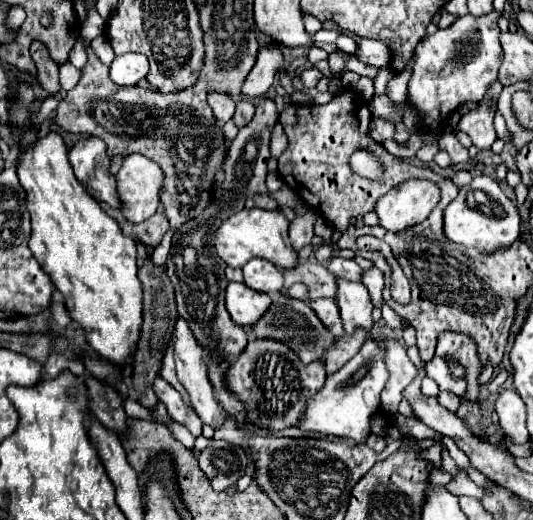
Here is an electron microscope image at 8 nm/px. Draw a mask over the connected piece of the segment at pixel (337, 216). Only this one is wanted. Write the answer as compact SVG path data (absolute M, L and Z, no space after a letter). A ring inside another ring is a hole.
M343 90L335 94L327 104L321 104L321 106L287 104L279 116L279 122L285 128L285 134L289 138L287 152L279 156L279 174L301 198L303 198L303 192L308 192L309 200L306 204L317 208L323 214L323 218L333 224L337 232L345 232L355 216L363 212L373 212L375 202L403 180L429 178L439 182L439 174L435 174L431 168L407 164L403 162L403 158L393 156L383 148L383 144L371 138L369 134L371 110L367 102L353 90ZM359 146L371 148L383 160L385 164L383 178L369 180L351 172L347 162L351 152Z

